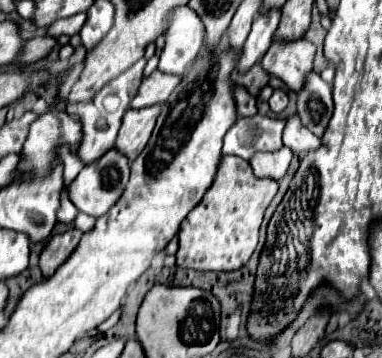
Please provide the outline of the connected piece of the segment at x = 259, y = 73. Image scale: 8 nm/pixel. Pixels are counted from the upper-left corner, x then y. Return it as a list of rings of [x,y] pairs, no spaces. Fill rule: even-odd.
[[[258,63],[245,74],[234,70],[231,74],[231,79],[237,84],[246,87],[254,97],[258,98],[261,89],[268,85],[270,76]]]

